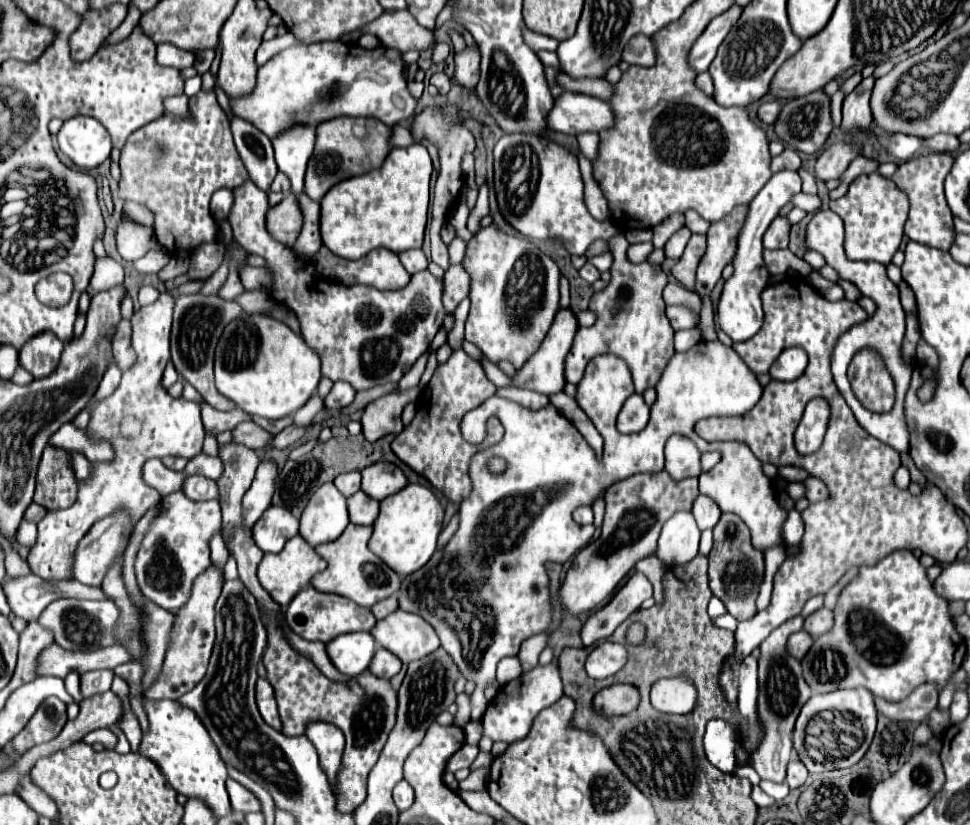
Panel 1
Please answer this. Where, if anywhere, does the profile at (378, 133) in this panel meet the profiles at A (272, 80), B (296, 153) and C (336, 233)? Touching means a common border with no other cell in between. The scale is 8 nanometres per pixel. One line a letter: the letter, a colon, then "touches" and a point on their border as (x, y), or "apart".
A: touches (357, 116)
B: touches (309, 159)
C: touches (357, 175)

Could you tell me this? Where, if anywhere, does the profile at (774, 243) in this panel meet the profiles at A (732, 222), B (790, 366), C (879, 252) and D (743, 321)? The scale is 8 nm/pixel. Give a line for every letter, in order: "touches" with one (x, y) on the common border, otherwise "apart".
A: apart
B: apart
C: apart
D: touches (765, 231)

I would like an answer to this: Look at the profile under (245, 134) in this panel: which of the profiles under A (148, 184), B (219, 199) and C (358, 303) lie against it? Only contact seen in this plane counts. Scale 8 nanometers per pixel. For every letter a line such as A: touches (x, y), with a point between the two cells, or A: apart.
A: touches (237, 151)
B: apart
C: touches (257, 185)

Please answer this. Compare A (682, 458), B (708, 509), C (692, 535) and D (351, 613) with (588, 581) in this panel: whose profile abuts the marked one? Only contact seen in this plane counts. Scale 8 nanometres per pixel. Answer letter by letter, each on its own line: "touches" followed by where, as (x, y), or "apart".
A: touches (679, 479)
B: touches (693, 501)
C: touches (664, 522)
D: apart

